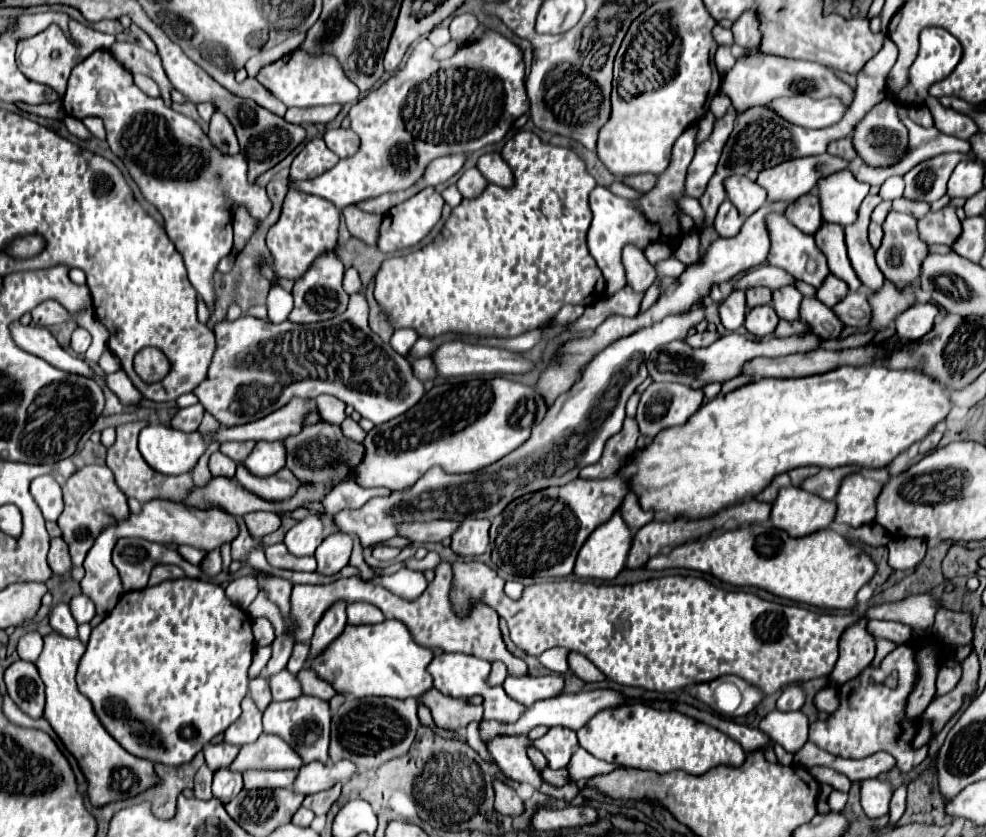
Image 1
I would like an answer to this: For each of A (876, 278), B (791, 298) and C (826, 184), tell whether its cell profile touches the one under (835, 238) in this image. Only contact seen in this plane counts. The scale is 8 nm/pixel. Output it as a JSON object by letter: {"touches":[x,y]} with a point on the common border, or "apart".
{"A":{"touches":[849,259]},"B":"apart","C":{"touches":[834,223]}}

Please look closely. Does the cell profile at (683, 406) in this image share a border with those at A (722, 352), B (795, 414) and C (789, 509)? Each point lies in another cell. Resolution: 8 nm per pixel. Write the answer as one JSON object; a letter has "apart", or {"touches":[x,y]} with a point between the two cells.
{"A":{"touches":[678,383]},"B":{"touches":[677,425]},"C":"apart"}

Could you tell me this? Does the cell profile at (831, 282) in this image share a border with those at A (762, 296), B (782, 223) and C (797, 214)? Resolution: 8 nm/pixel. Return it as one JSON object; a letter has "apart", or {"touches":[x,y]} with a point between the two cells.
{"A":"apart","B":{"touches":[822,281]},"C":"apart"}

